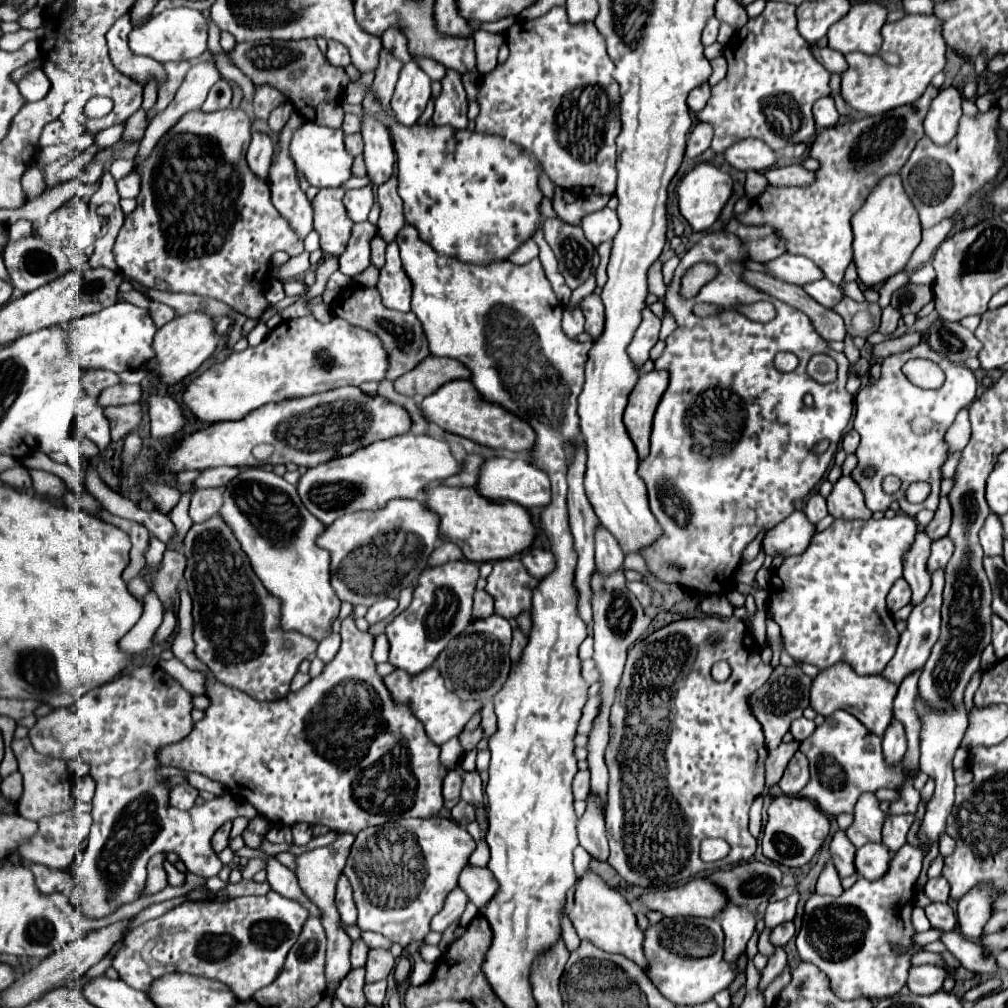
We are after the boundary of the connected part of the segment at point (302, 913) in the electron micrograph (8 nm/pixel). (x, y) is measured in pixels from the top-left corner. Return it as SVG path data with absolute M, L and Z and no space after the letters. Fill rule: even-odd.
M270 891L264 897L238 897L234 901L186 901L178 909L164 913L162 917L140 925L138 929L130 931L124 947L114 957L114 969L118 971L120 979L130 985L132 989L148 991L152 983L168 973L190 973L206 979L216 979L226 983L240 1001L250 1001L252 995L270 985L286 959L286 953L296 943L304 921L308 919L308 911L300 907L296 901L290 901L276 891Z

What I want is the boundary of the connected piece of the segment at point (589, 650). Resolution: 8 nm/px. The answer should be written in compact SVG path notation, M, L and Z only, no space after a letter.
M593 616L592 621L585 621L588 626L588 636L582 642L579 647L579 657L581 659L581 673L582 673L582 661L588 661L592 659L594 653L594 639L593 639Z

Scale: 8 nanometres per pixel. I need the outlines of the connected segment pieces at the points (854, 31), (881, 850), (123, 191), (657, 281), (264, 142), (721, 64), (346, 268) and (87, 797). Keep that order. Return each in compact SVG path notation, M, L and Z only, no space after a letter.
M854 3L848 15L828 29L828 47L840 53L860 51L876 55L882 45L880 29L886 23L886 9L880 3Z
M866 843L856 851L856 859L854 859L856 873L864 879L874 881L886 873L886 867L890 865L890 857L892 853L882 843Z
M132 169L124 179L118 181L118 193L120 197L136 197L140 193L142 177L138 175L138 169Z
M656 261L650 269L650 293L658 295L658 299L662 301L664 299L664 293L666 293L666 285L662 281L662 261Z
M252 131L252 143L248 147L248 167L258 179L268 179L268 169L270 169L270 159L272 159L274 145L266 133Z
M716 57L710 61L712 67L712 75L710 75L708 82L710 85L718 84L718 81L722 81L726 77L727 62L724 57Z
M370 221L356 223L352 227L352 237L348 241L346 251L338 257L340 261L340 271L346 277L356 277L360 275L368 265L370 265L370 237L376 233L376 227Z
M90 777L78 779L78 781L74 783L74 795L76 795L76 799L80 799L80 801L84 801L84 803L92 801L92 797L94 797L94 781L92 781Z

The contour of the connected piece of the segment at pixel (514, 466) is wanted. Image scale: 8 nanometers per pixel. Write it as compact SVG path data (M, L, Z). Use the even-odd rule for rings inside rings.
M506 457L486 459L480 471L478 491L488 499L510 499L524 507L546 507L550 503L548 473L536 465L526 463L524 459L506 459Z

